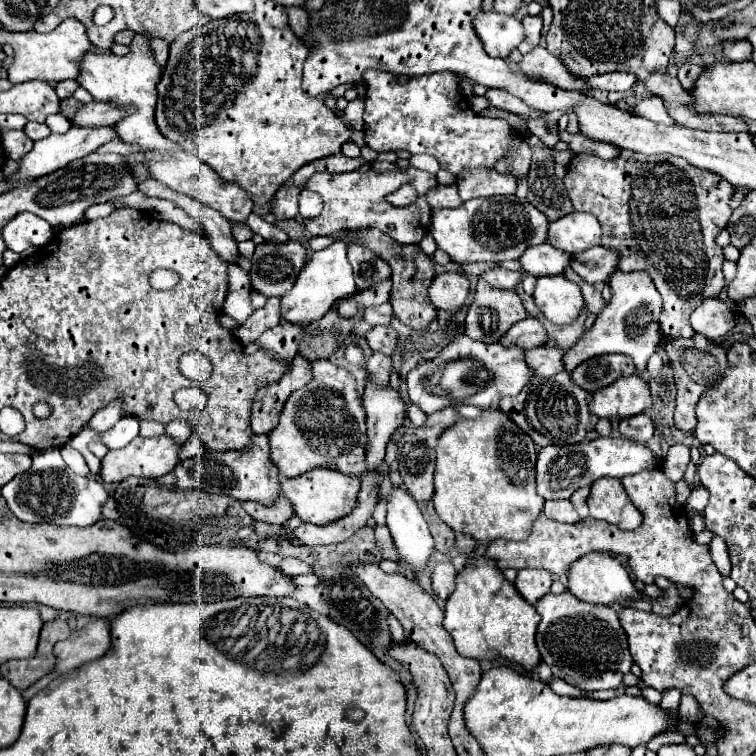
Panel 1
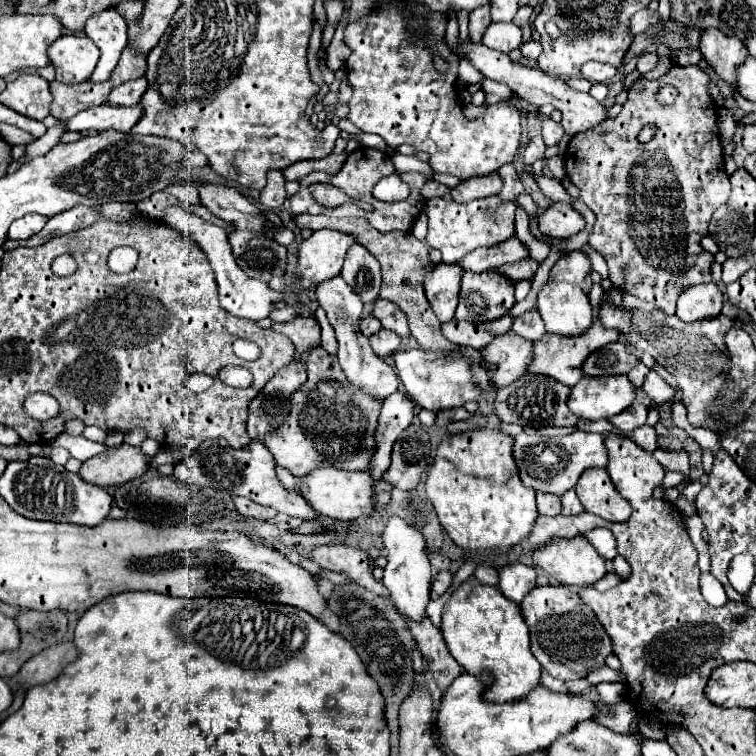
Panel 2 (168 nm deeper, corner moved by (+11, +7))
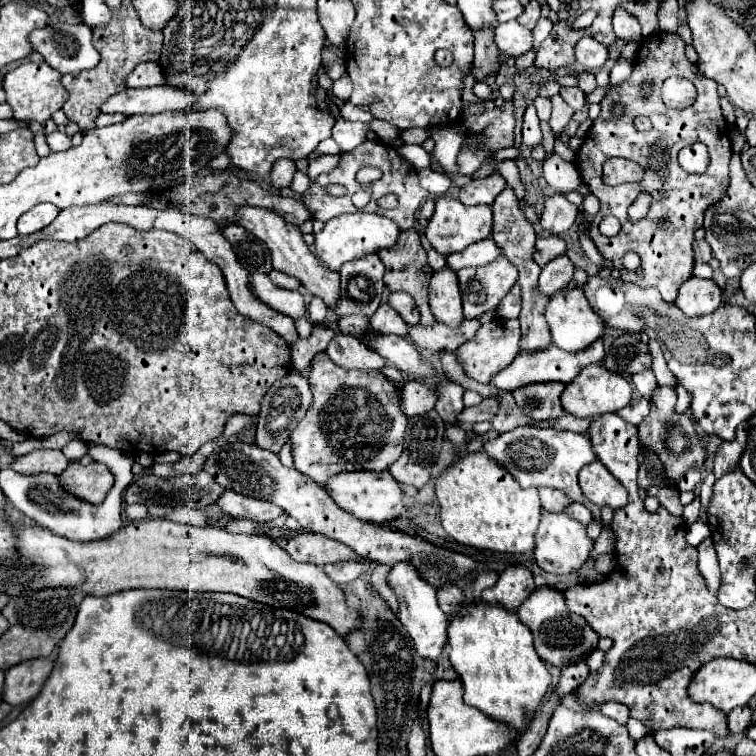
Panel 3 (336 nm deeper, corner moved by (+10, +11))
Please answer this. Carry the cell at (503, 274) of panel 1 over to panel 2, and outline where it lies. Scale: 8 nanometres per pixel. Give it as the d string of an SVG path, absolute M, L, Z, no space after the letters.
M525 257L525 259L517 261L517 263L509 263L509 265L499 267L499 271L505 273L509 279L519 281L519 279L531 279L535 275L537 267L539 267L539 261L535 261L531 257Z

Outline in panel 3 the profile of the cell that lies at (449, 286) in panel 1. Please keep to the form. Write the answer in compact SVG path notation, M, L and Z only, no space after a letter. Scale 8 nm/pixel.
M450 267L436 271L430 279L428 289L430 289L430 309L436 321L446 323L450 327L458 327L464 317L456 271L452 271Z

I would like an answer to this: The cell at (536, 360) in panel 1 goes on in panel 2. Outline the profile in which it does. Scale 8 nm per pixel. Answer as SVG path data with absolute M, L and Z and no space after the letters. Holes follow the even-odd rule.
M509 331L501 337L495 337L489 345L481 349L481 361L491 373L489 381L497 387L505 387L517 377L521 377L527 369L527 365L533 361L533 343L525 337L519 337L517 333ZM493 365L493 369L489 369Z

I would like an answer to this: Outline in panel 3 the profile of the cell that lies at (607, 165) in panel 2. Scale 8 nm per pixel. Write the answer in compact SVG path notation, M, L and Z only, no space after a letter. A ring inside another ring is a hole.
M656 31L658 35L650 35L642 41L638 57L634 61L634 71L628 81L618 87L612 87L610 93L602 99L602 111L596 117L594 125L590 127L588 135L584 137L582 147L576 151L576 167L580 179L588 185L588 189L600 199L600 211L592 221L590 237L604 259L610 259L614 267L622 273L624 281L642 285L642 287L656 287L666 303L674 303L678 295L678 287L692 277L694 271L694 233L702 227L704 213L710 205L714 205L728 189L728 161L732 157L732 141L728 133L728 125L722 117L720 99L716 93L716 83L702 77L696 65L692 65L686 55L686 43L674 35ZM670 75L678 75L690 79L698 91L696 101L686 109L670 109L660 103L660 87L664 79ZM650 77L654 79L654 93L648 99L640 99L640 83ZM622 103L624 113L618 117L612 113L612 107ZM644 115L652 121L650 133L638 133L632 125L632 119ZM692 143L704 143L710 153L710 163L704 173L690 175L678 163L678 151ZM610 157L624 157L630 159L644 169L642 181L622 183L622 185L606 185L602 181L602 165ZM640 193L652 195L650 211L644 219L632 221L628 217L628 207L636 201ZM614 215L620 219L622 229L616 237L604 237L598 231L598 223L602 217ZM626 251L636 251L642 259L642 265L636 273L628 273L622 269L622 255Z

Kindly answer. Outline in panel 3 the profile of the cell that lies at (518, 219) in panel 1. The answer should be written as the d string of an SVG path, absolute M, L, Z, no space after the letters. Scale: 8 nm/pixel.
M442 195L436 199L436 209L432 219L426 225L426 237L430 241L430 245L442 253L442 255L450 255L456 251L466 249L468 245L482 241L486 237L492 235L492 227L494 227L494 219L492 219L492 207L490 205L478 205L478 207L466 207L462 205L458 199L450 197L450 195Z

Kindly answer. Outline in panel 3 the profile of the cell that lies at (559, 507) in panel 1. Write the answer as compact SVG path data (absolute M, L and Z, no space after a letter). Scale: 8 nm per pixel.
M540 487L540 501L542 501L542 507L550 513L560 513L566 505L570 505L570 499L558 491L558 489L550 489L550 487Z

